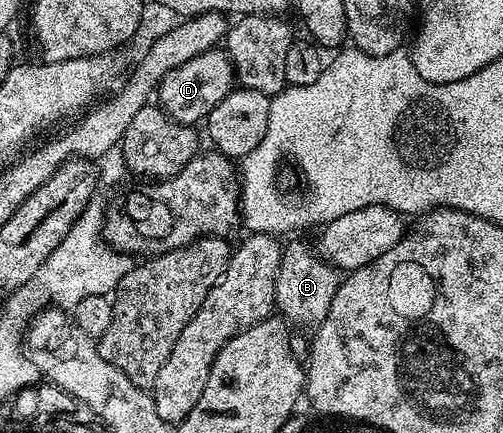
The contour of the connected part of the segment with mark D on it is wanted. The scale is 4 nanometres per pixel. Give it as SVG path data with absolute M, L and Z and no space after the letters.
M216 48L201 52L201 56L193 56L193 60L185 60L185 64L166 74L157 91L157 102L173 120L195 126L202 123L207 114L213 112L221 100L225 100L225 96L229 96L236 82L235 65L231 63L231 57L226 49Z

